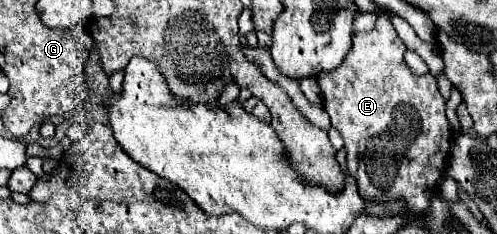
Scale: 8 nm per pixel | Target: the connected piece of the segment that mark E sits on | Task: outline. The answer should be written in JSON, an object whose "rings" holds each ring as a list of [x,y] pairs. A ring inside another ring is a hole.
{"rings":[[[379,17],[369,33],[355,33],[353,47],[343,63],[319,75],[323,91],[323,107],[331,117],[331,125],[343,135],[347,149],[347,169],[357,181],[363,201],[403,201],[407,213],[423,213],[429,205],[433,185],[445,173],[445,161],[451,147],[451,125],[445,115],[445,99],[439,93],[433,75],[415,75],[405,59],[405,43],[399,39],[387,17]]]}

